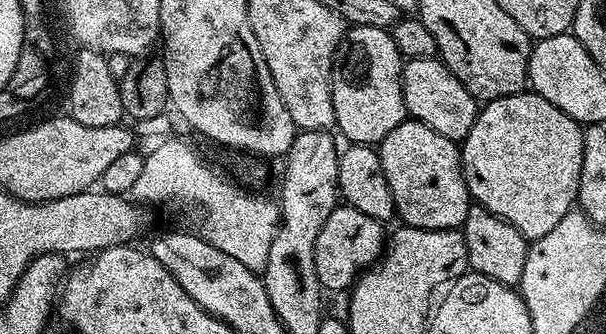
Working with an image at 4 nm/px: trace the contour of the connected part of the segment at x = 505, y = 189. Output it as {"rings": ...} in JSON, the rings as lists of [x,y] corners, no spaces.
{"rings":[[[522,92],[485,102],[478,109],[475,124],[471,124],[471,132],[467,132],[467,136],[464,142],[460,143],[460,147],[461,167],[463,168],[465,183],[469,189],[470,199],[476,205],[495,212],[495,216],[499,216],[515,228],[519,228],[519,232],[526,240],[547,236],[547,232],[551,232],[551,228],[555,228],[555,224],[559,224],[559,220],[563,220],[563,216],[567,216],[570,210],[574,209],[577,189],[579,188],[579,172],[583,168],[583,126],[571,116],[567,116],[567,112],[559,112],[559,108],[555,108],[555,104],[551,104],[551,100],[543,100],[543,96],[532,92]]]}

